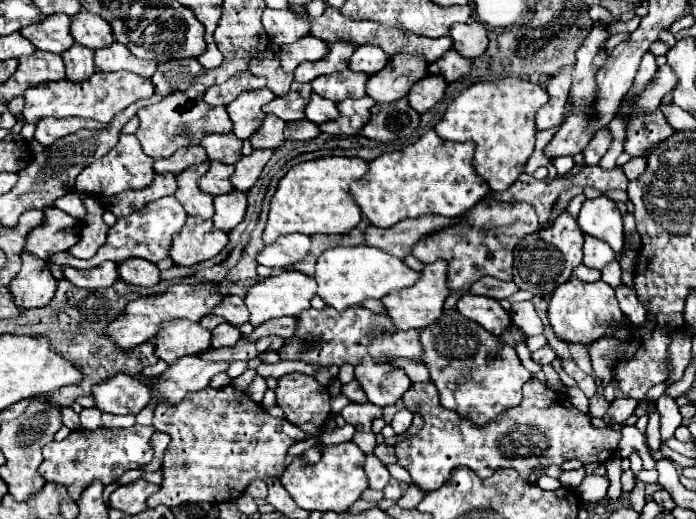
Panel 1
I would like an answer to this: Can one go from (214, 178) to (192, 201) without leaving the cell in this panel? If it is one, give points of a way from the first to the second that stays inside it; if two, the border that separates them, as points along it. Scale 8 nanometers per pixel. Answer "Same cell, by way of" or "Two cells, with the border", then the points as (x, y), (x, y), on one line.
Two cells, with the border (210, 162), (210, 169), (199, 179), (198, 184), (204, 192), (210, 193), (214, 198)

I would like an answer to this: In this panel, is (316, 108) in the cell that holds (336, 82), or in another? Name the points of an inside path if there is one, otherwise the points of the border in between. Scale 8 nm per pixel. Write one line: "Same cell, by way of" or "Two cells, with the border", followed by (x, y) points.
Two cells, with the border (314, 92), (318, 93), (321, 97), (325, 97), (325, 99), (328, 99), (329, 101), (338, 104)

